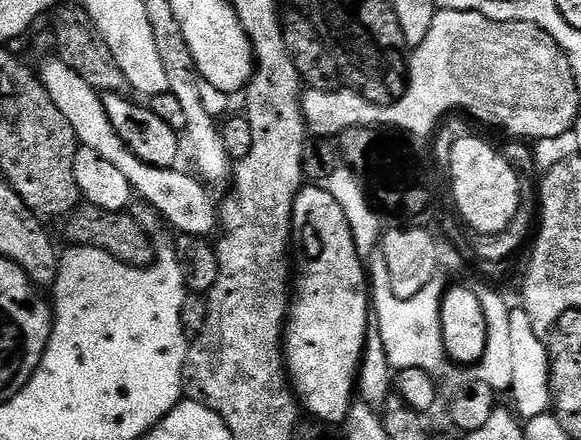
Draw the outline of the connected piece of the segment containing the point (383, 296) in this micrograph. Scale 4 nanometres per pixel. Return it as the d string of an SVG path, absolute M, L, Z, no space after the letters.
M439 284L426 286L417 296L401 300L393 295L392 285L371 286L372 311L377 318L377 337L385 344L385 356L392 371L417 368L426 374L440 376L449 367L449 359L443 348L443 329L439 319L439 309L443 307L444 287Z

